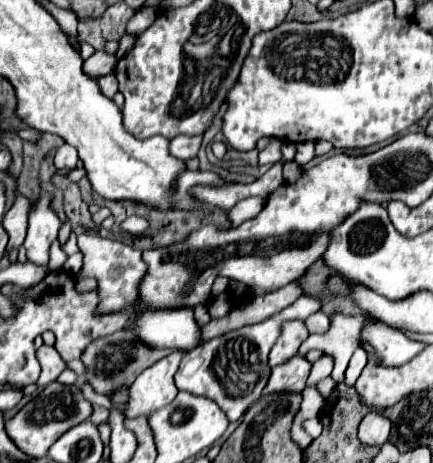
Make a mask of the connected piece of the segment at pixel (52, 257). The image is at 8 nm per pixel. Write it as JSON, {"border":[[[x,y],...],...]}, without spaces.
{"border":[[[53,240],[51,252],[49,252],[49,264],[47,264],[49,270],[59,270],[65,264],[65,260],[67,260],[67,254],[61,250],[59,240]]]}

